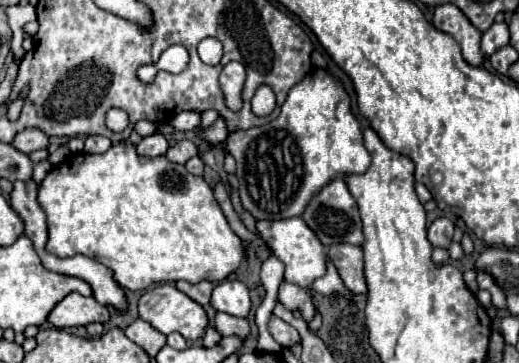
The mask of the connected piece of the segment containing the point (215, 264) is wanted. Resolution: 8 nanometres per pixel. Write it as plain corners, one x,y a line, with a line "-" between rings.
131,141
117,143
101,155
69,155
47,173
37,189
37,199
47,215
49,253
59,257
73,257
75,253
91,257
111,269
113,279
131,291
179,279
189,283
199,283
203,279
223,281
243,259
243,243
231,231
229,221
213,197
213,189
167,157
149,159
139,155

